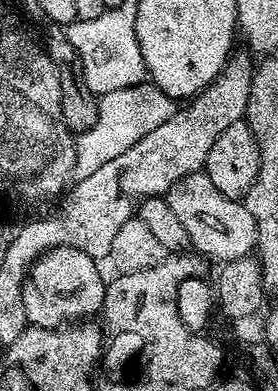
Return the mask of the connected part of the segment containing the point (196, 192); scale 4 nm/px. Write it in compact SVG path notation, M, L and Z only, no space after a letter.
M200 170L181 178L165 193L165 199L173 209L177 222L185 226L191 239L191 248L208 261L226 262L242 256L250 256L259 243L253 214L249 214L243 200L230 200L209 182L206 171Z

